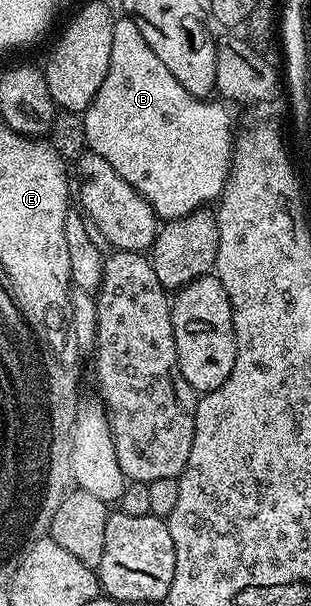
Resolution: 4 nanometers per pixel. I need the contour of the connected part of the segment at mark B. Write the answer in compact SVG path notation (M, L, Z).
M117 17L112 23L112 31L114 40L106 80L102 80L102 88L98 88L94 100L82 114L87 149L102 156L102 160L106 160L106 164L126 180L126 184L134 187L152 205L157 219L181 218L215 203L232 170L234 130L232 134L229 107L219 101L195 98L186 92L186 88L174 80L170 68L154 56L150 44L142 40L142 32L138 32L138 24L133 18Z

